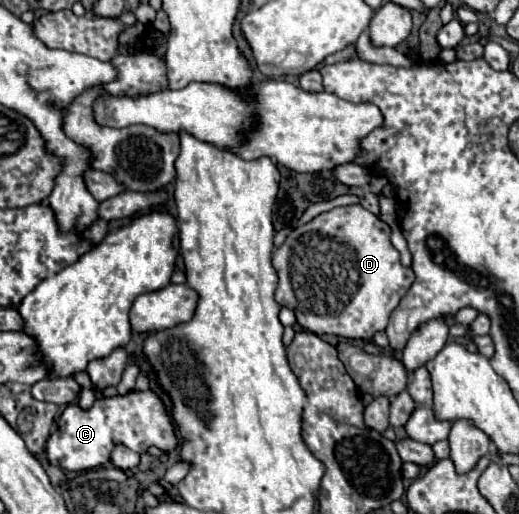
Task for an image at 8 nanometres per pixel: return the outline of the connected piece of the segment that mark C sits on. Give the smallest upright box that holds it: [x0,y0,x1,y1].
[47,391,179,471]

